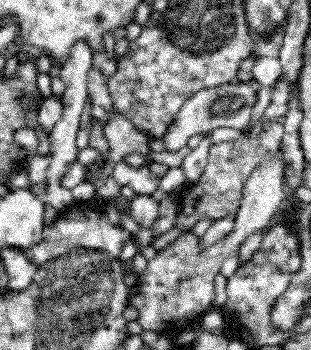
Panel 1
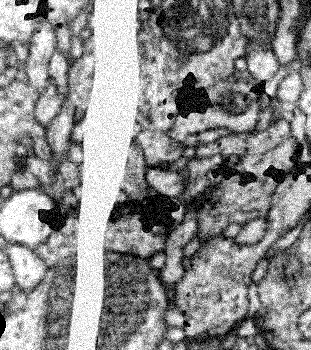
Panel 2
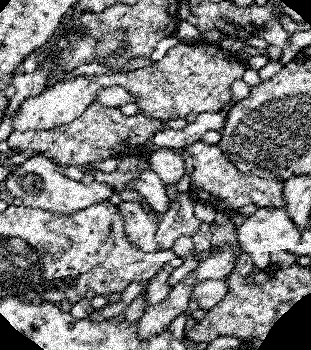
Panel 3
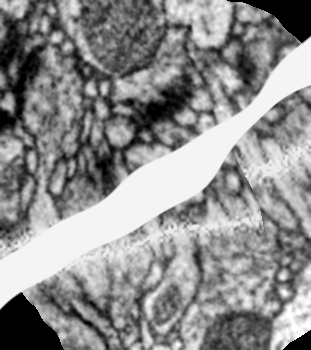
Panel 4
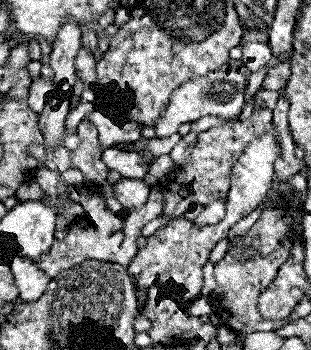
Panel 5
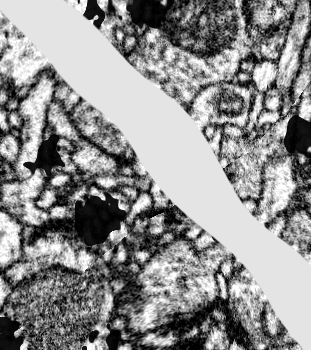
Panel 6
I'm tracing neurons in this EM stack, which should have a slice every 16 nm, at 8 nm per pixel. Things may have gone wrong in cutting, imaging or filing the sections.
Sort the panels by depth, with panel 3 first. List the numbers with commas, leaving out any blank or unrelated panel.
3, 2, 5, 4, 1, 6

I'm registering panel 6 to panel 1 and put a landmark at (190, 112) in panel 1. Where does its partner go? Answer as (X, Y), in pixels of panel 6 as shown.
(203, 104)

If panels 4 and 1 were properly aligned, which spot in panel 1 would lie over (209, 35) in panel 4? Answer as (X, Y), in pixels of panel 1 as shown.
(26, 204)

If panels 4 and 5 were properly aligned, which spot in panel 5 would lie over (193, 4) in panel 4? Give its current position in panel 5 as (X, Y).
(29, 250)

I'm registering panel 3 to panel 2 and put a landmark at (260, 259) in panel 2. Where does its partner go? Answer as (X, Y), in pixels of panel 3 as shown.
(128, 72)

